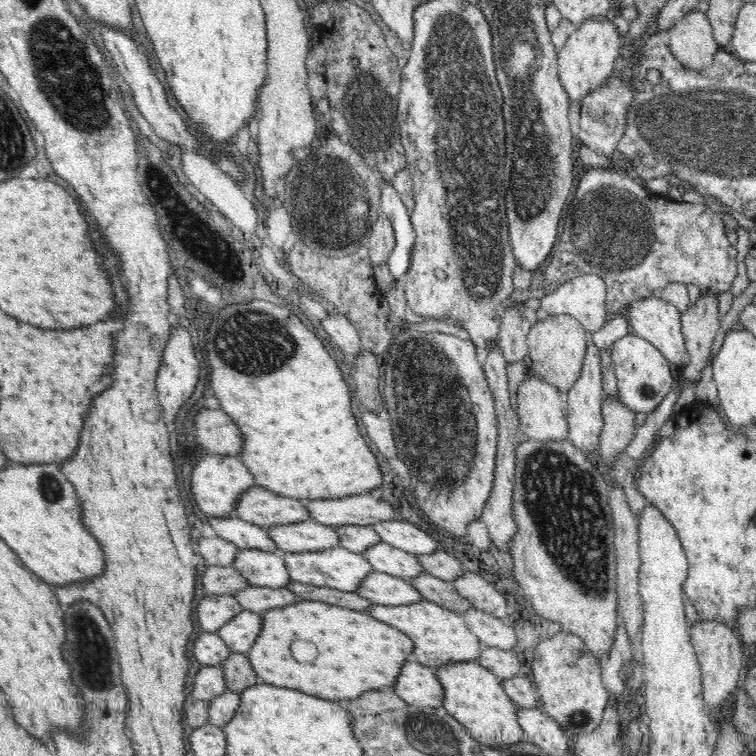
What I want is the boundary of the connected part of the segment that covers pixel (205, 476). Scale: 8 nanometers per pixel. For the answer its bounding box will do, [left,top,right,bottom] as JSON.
[190,454,256,517]

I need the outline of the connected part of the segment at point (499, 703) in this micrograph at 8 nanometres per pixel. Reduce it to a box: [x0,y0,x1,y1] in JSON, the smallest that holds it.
[435,661,524,747]

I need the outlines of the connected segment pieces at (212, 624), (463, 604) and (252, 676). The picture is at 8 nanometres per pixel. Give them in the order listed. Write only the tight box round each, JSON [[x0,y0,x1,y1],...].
[[196,594,242,633],[408,572,471,613],[220,653,260,693]]

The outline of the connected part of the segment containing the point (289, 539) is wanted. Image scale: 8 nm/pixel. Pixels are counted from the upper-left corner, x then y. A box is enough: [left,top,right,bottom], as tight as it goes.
[266,520,339,554]

